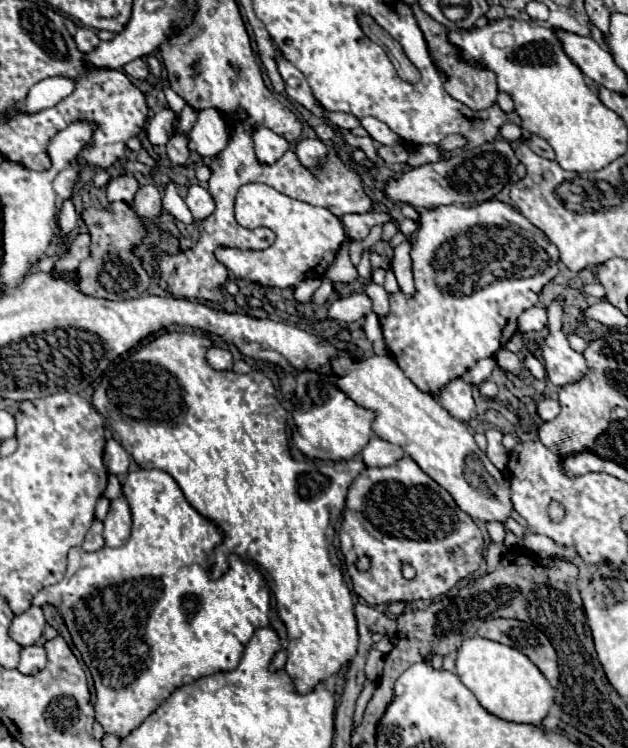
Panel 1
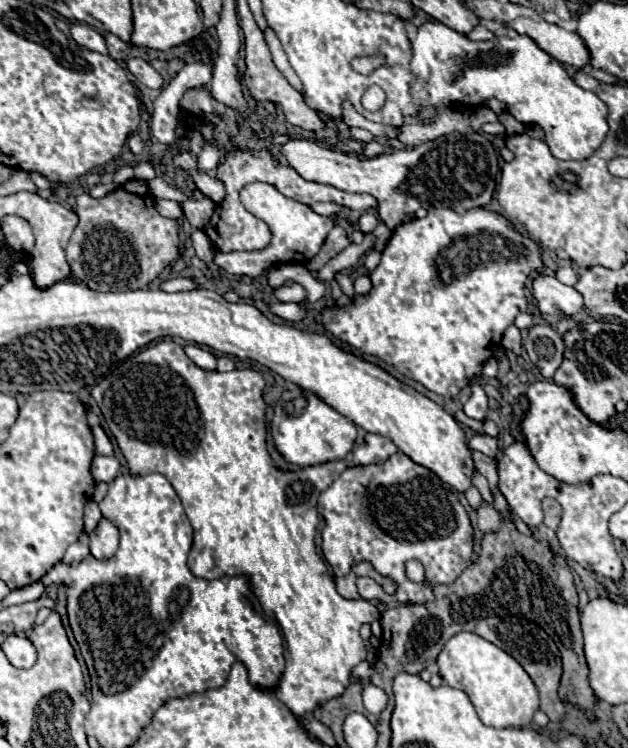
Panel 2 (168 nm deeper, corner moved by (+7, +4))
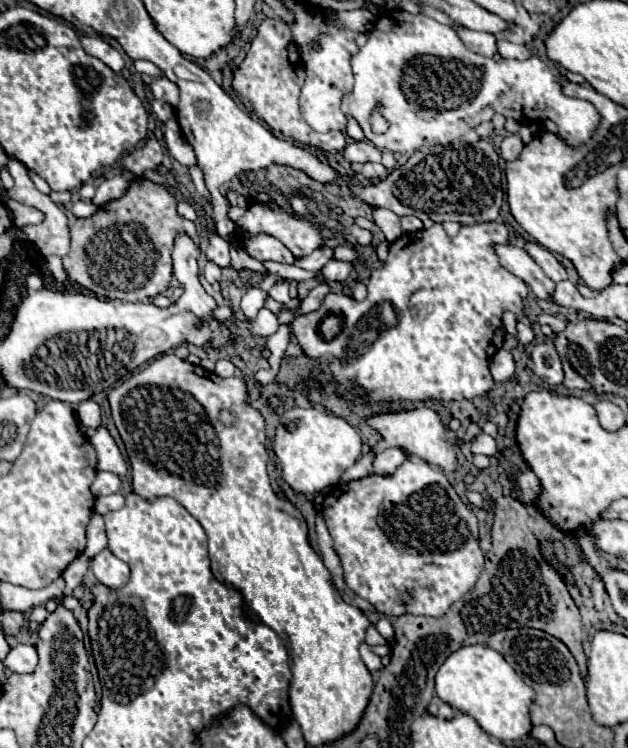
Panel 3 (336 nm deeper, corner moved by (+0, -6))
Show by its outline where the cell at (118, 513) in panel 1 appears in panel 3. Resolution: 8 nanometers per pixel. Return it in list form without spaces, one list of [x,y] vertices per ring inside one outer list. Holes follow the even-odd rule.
[[[109,548],[101,550],[101,552],[91,560],[91,570],[93,570],[95,578],[97,578],[101,584],[109,586],[109,588],[119,588],[119,586],[123,586],[123,584],[127,582],[127,578],[129,578],[129,566],[127,566],[123,560],[115,558],[115,554],[111,554]]]

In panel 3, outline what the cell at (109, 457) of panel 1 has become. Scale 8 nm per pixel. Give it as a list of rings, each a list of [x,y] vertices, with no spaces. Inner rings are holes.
[[[97,472],[97,478],[91,486],[91,492],[95,496],[105,496],[105,494],[113,494],[113,492],[119,492],[119,486],[121,486],[121,480],[117,474],[113,472]]]

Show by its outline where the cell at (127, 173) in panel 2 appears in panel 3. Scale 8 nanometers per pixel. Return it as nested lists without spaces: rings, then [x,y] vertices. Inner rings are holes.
[[[123,172],[123,174],[119,174],[119,176],[111,178],[111,180],[103,180],[103,182],[97,186],[97,194],[95,194],[95,198],[93,198],[91,202],[97,204],[97,206],[103,206],[103,204],[107,204],[107,202],[111,202],[111,200],[121,198],[121,196],[127,192],[129,184],[131,184],[135,178],[137,178],[137,176],[135,176],[133,172]]]

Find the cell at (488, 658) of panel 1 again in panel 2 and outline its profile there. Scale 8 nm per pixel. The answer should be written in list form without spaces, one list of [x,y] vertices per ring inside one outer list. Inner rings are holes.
[[[460,632],[444,644],[442,652],[436,658],[436,664],[438,674],[448,686],[468,694],[480,720],[486,726],[522,728],[532,722],[532,716],[538,710],[536,686],[524,672],[524,668],[492,642],[480,638],[474,632]]]

